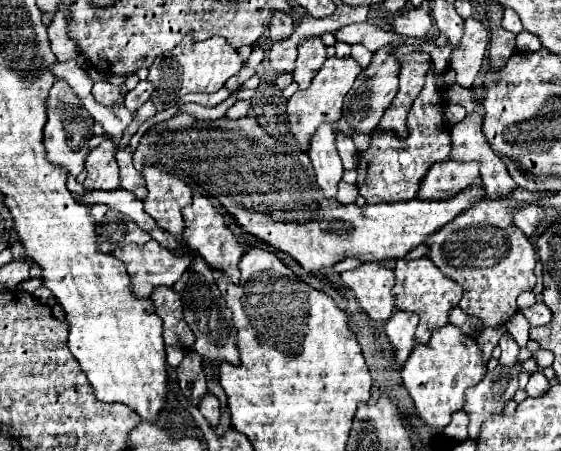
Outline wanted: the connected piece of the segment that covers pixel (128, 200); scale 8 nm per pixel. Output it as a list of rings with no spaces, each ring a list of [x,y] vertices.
[[[122,188],[118,190],[112,190],[112,192],[86,192],[84,196],[74,196],[78,202],[84,202],[84,204],[108,204],[110,208],[114,210],[120,210],[122,214],[128,214],[142,230],[146,230],[160,246],[164,248],[172,248],[178,252],[180,242],[178,238],[172,238],[170,234],[164,234],[162,228],[144,212],[142,208],[142,202],[136,200],[136,196],[132,196],[132,192],[126,192]]]

